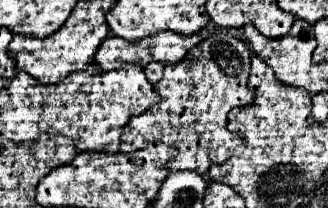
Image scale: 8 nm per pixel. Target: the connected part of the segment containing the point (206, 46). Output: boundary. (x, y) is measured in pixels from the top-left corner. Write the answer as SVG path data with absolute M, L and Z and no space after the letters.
M213 34L207 36L185 54L185 58L177 64L167 64L163 78L153 87L160 96L157 106L145 110L141 116L133 116L129 124L125 126L121 134L121 152L133 152L143 148L147 142L165 142L175 148L174 161L167 164L170 172L179 170L197 170L199 174L205 174L211 164L225 162L233 150L241 144L239 134L227 130L227 114L235 106L247 106L253 102L255 94L247 88L247 78L249 78L249 60L251 60L251 50L247 44L239 38L233 38L229 34Z

